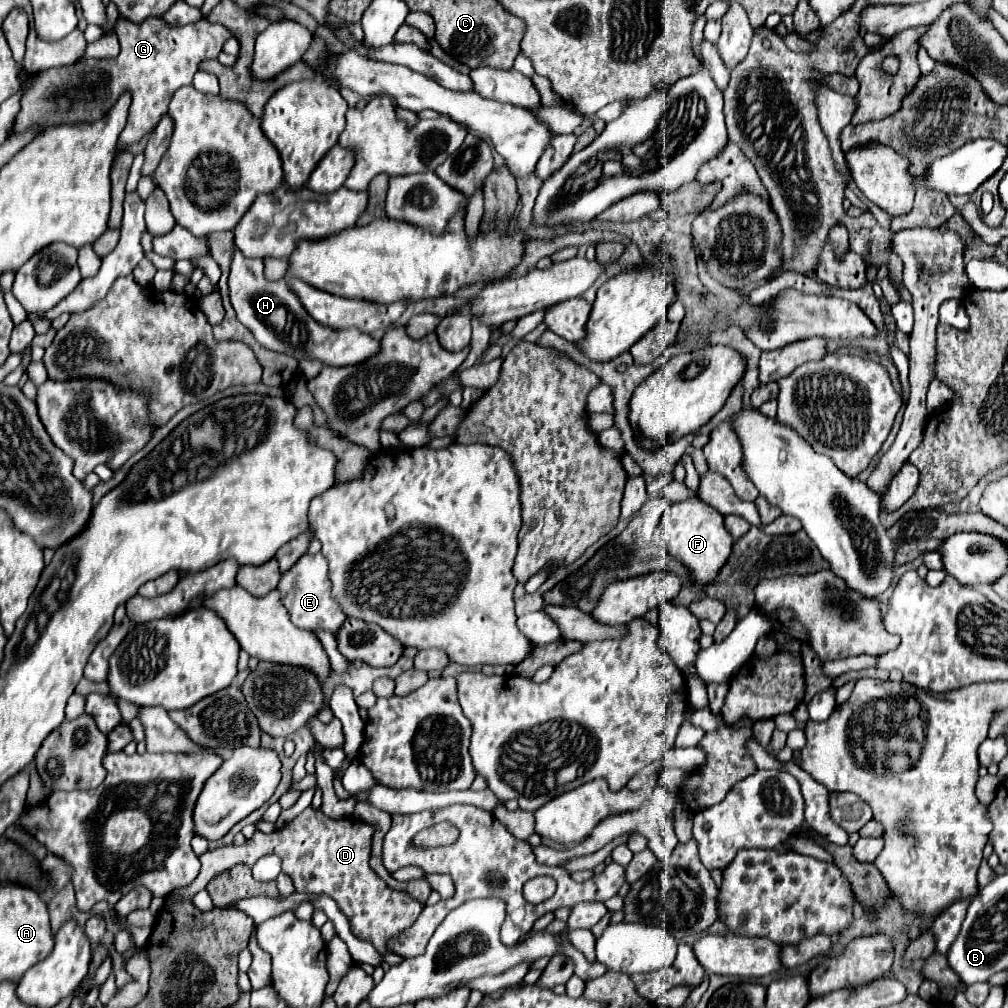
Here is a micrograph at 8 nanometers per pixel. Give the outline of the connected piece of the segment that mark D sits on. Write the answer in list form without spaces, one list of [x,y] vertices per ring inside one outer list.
[[[309,806],[303,814],[299,814],[295,820],[291,820],[287,826],[283,826],[279,832],[273,832],[271,836],[255,832],[255,836],[247,840],[243,846],[231,844],[201,854],[199,856],[201,872],[195,878],[195,884],[191,884],[191,888],[177,888],[175,896],[181,896],[183,900],[191,900],[191,892],[203,890],[211,882],[211,878],[233,868],[235,864],[253,866],[261,856],[277,854],[283,862],[281,870],[287,876],[291,876],[291,880],[295,876],[297,892],[331,896],[337,902],[339,910],[347,916],[351,924],[351,932],[357,938],[371,942],[385,956],[387,940],[407,930],[417,920],[423,906],[419,906],[407,894],[387,888],[387,884],[371,870],[369,860],[373,832],[375,832],[373,826],[357,818],[334,820],[325,816],[321,810],[313,810]]]

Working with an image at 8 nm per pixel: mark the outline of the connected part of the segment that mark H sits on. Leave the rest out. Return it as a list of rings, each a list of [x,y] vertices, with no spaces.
[[[233,246],[233,258],[229,266],[229,300],[237,312],[241,324],[245,324],[257,342],[273,352],[293,356],[295,360],[321,360],[327,366],[351,366],[361,364],[367,358],[379,354],[379,342],[363,332],[355,332],[355,328],[345,328],[343,332],[335,332],[331,328],[323,328],[315,324],[303,306],[299,306],[297,296],[287,288],[285,280],[271,282],[263,274],[261,260],[247,260],[237,246]]]

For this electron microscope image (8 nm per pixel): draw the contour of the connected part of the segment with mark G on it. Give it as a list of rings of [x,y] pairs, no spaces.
[[[119,18],[115,24],[115,34],[119,38],[121,52],[117,58],[111,60],[85,60],[85,62],[75,62],[69,64],[67,68],[55,68],[51,72],[41,72],[35,80],[25,80],[27,92],[23,94],[21,100],[21,112],[15,120],[13,132],[21,132],[23,128],[29,126],[39,126],[41,130],[65,122],[95,122],[107,110],[115,104],[115,100],[121,96],[123,90],[129,90],[133,94],[133,102],[129,108],[129,120],[127,126],[119,138],[119,148],[125,148],[133,142],[139,142],[143,136],[147,136],[155,124],[165,116],[167,104],[173,96],[173,92],[181,86],[187,86],[193,82],[193,74],[199,70],[199,64],[205,60],[215,60],[223,48],[223,42],[231,38],[231,32],[219,24],[211,24],[209,20],[199,20],[195,24],[187,26],[169,26],[163,20],[145,20],[141,26],[139,24],[127,24],[127,20]]]

